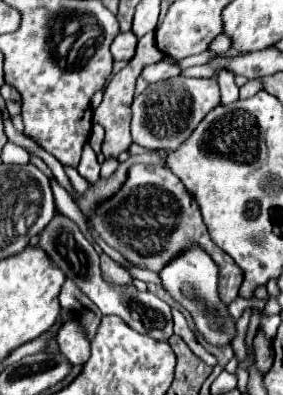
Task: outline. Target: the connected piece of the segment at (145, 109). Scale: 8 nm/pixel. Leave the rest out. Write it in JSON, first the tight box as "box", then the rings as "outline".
{"box":[132,76,220,150],"outline":[[[174,76],[150,84],[132,102],[132,140],[144,148],[176,150],[204,120],[204,116],[220,102],[216,78],[186,78]]]}

